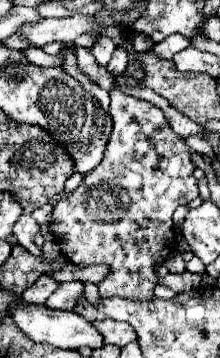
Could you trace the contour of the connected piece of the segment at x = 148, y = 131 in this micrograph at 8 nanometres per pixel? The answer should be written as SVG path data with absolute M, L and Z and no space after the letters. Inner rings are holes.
M111 90L109 114L113 118L113 134L107 142L103 162L93 168L77 190L55 204L51 214L51 232L55 240L61 240L61 254L85 268L95 264L105 264L109 276L97 284L101 298L129 298L129 300L151 300L154 289L159 284L157 266L161 266L171 252L177 248L175 230L173 230L173 212L177 206L183 206L199 196L197 180L193 176L191 148L181 136L177 136L167 124L163 112L145 100L137 100L119 90ZM111 208L111 220L105 216L105 210Z

